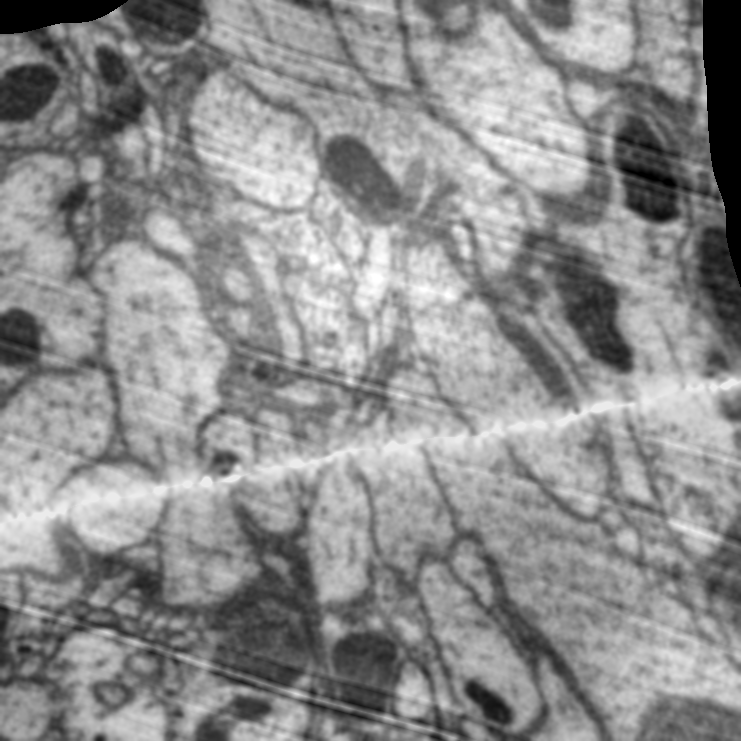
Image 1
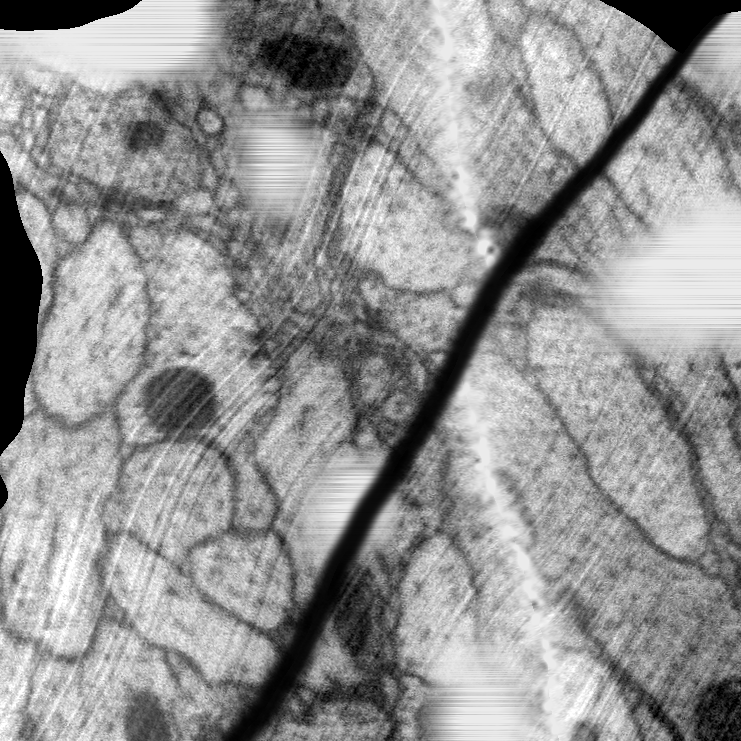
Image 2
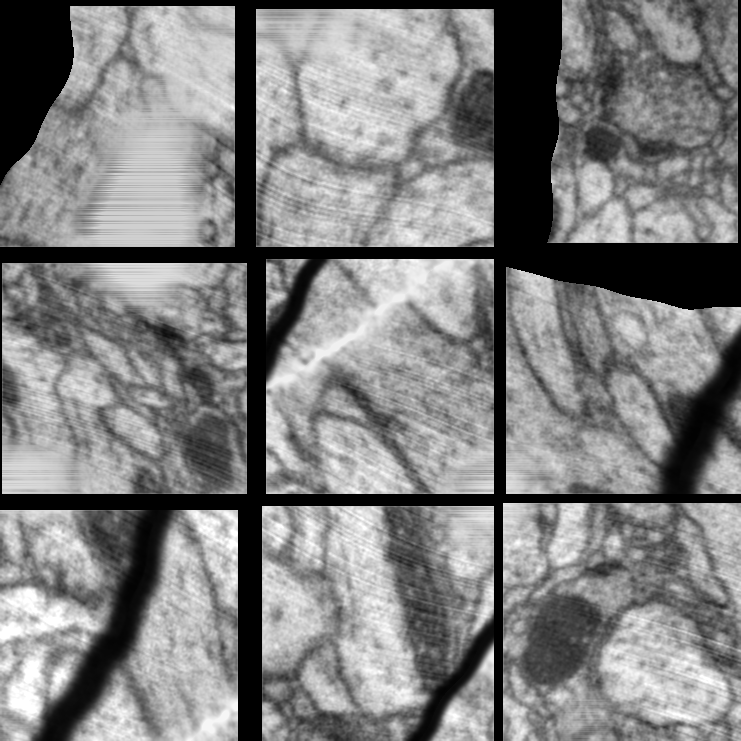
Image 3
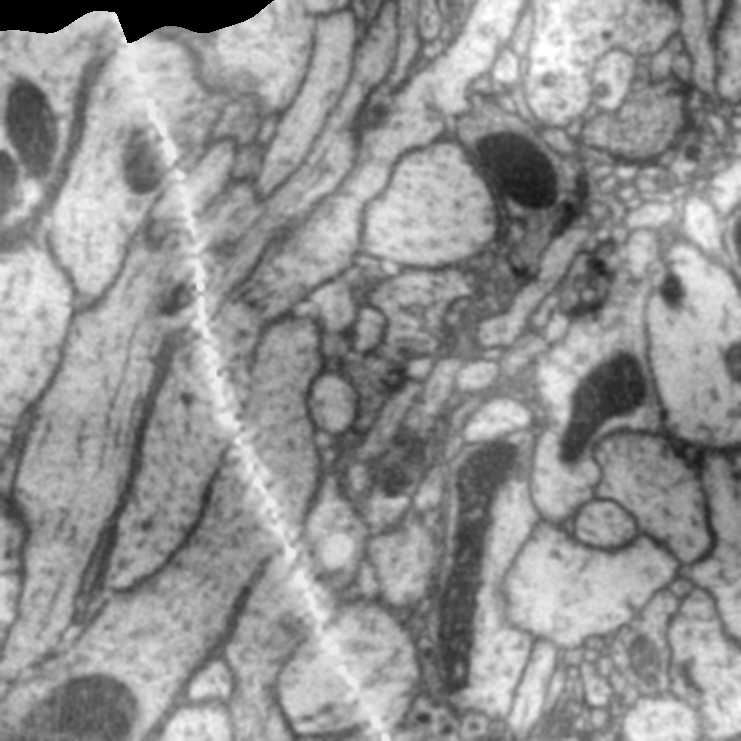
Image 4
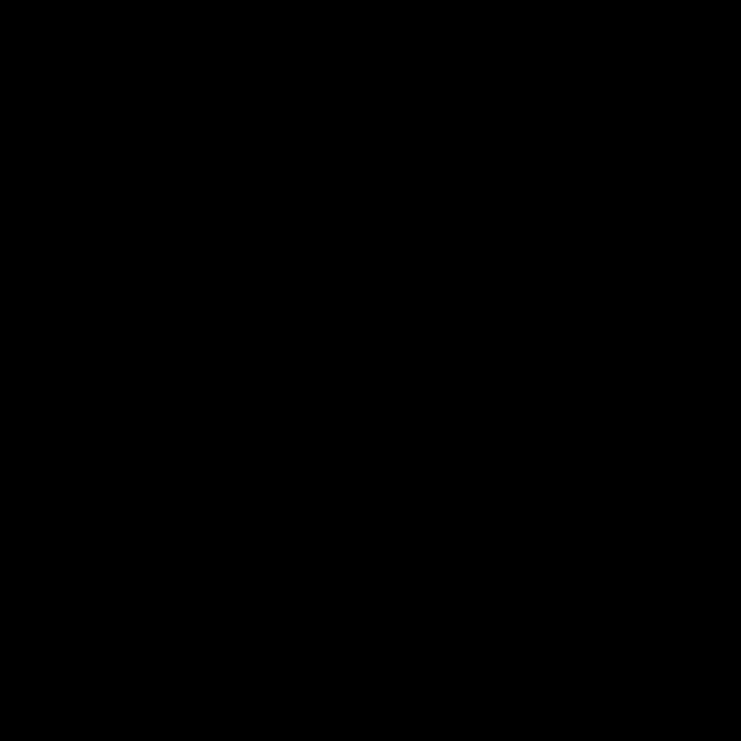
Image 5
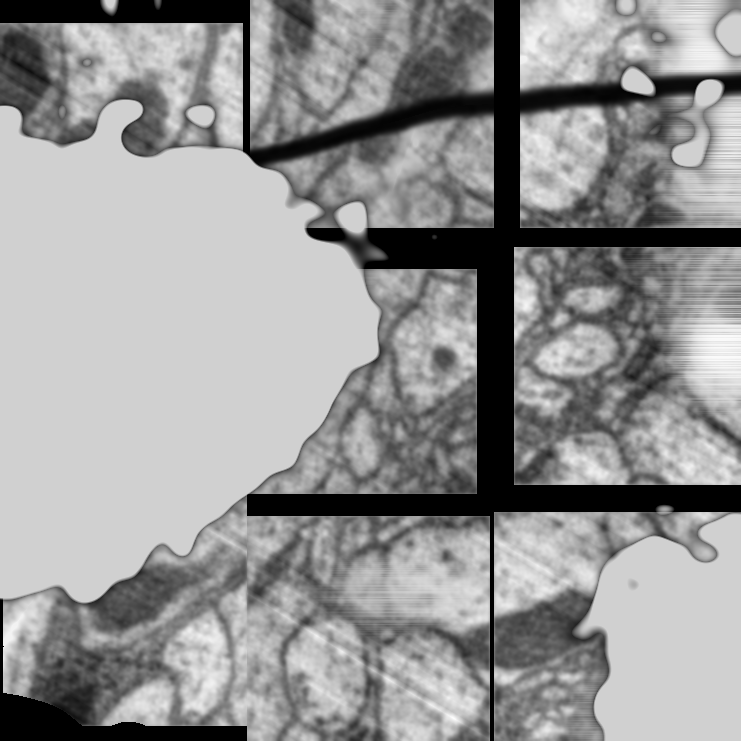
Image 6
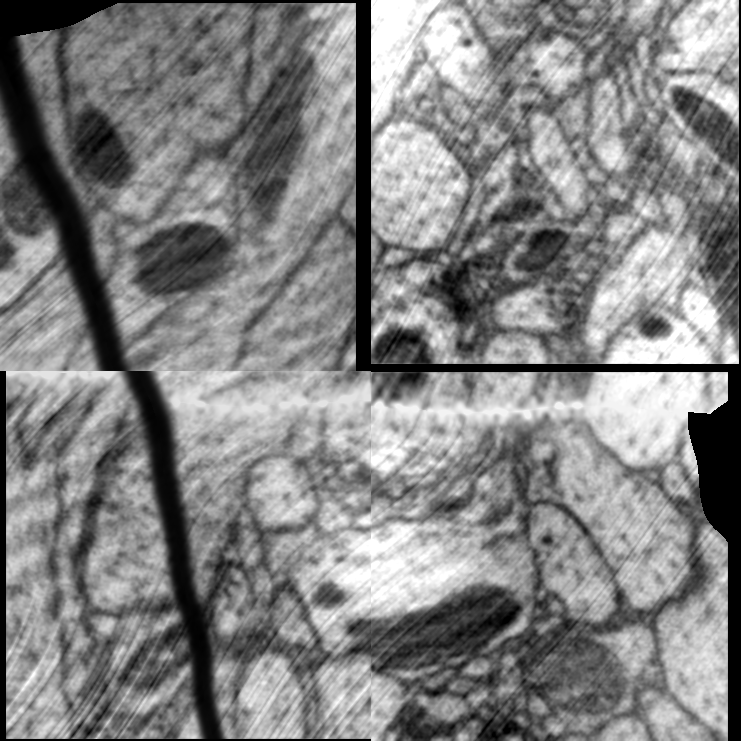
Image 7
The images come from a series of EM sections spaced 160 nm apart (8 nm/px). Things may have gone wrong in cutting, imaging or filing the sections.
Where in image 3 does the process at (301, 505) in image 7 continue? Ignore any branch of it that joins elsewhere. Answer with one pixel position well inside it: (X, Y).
(27, 694)

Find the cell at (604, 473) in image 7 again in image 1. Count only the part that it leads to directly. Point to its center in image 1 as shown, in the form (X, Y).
(59, 422)

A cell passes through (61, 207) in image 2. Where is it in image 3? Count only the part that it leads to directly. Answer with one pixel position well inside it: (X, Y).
(595, 184)

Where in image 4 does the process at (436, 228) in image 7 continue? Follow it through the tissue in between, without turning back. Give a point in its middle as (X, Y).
(438, 211)

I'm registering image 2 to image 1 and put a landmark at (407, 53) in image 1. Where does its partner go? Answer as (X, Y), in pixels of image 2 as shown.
(591, 93)

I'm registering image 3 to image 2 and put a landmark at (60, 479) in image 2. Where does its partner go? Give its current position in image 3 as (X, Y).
(331, 198)

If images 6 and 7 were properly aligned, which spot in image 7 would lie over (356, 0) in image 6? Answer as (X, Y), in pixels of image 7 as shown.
(165, 77)

